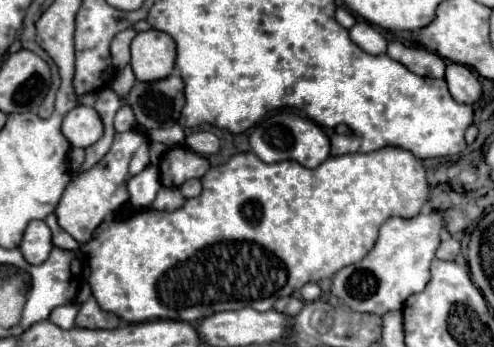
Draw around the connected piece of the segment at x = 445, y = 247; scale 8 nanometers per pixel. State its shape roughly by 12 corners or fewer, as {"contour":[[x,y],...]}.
{"contour":[[450,237],[440,243],[436,257],[452,261],[460,243]]}

